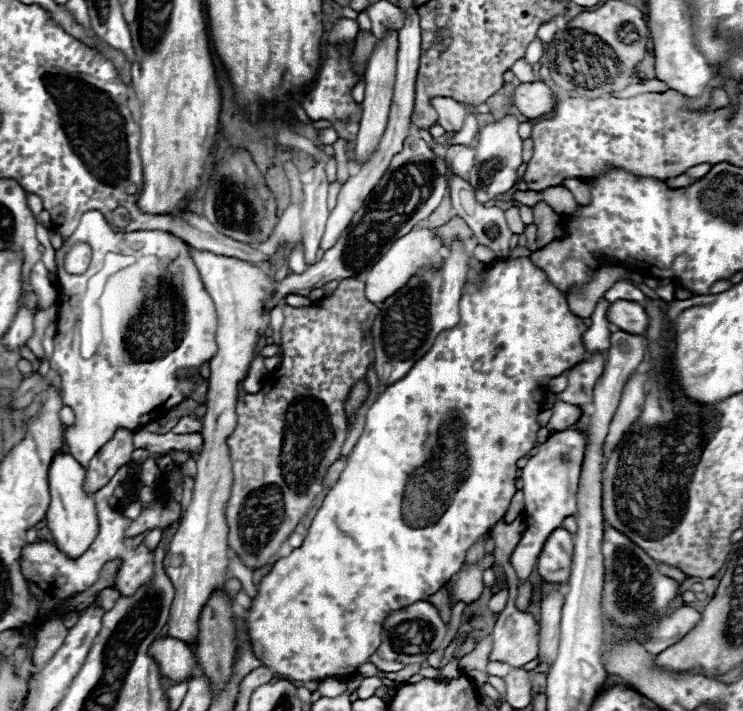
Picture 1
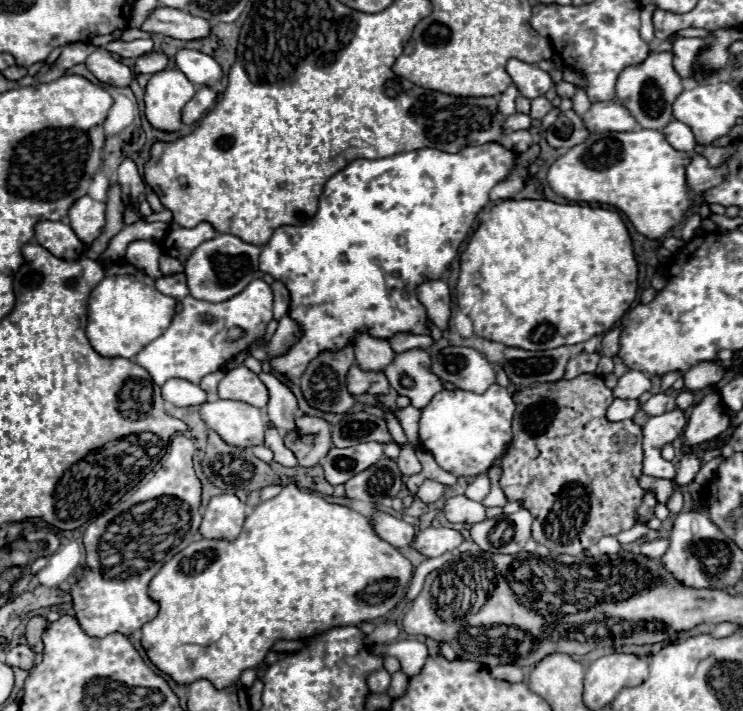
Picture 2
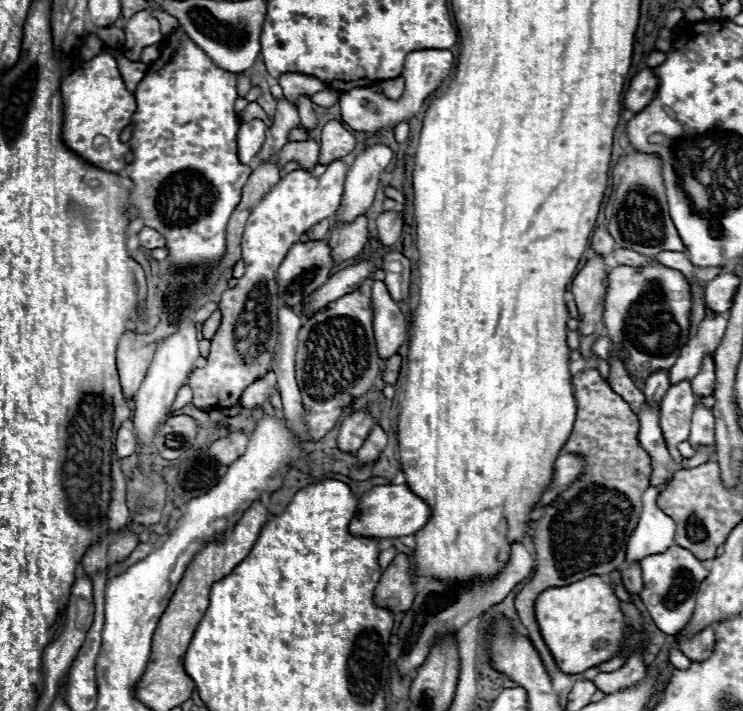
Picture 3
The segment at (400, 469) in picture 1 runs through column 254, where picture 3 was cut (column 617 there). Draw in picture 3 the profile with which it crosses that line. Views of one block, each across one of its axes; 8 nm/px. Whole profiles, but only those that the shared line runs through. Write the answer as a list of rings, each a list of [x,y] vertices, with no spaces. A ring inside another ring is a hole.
[[[586,576],[576,584],[546,588],[536,598],[534,610],[544,642],[552,652],[556,666],[566,674],[580,674],[618,656],[620,648],[624,648],[624,640],[628,640],[628,622],[620,608],[620,600],[614,594],[614,584],[602,580],[602,576]]]

